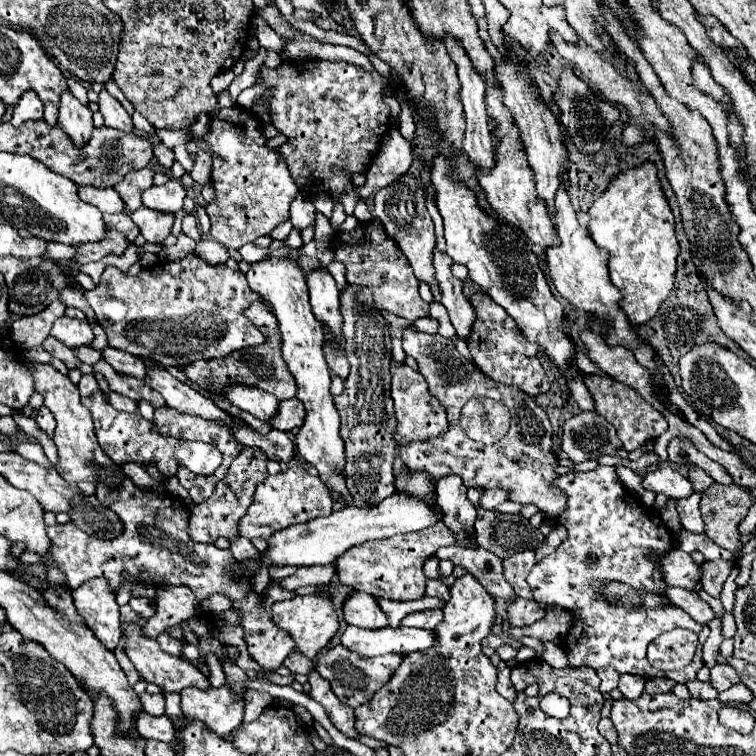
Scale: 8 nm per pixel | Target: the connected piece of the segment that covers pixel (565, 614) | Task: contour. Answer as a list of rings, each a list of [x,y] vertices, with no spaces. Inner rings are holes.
[[[549,605],[545,609],[545,617],[541,621],[533,623],[531,627],[511,631],[511,635],[515,639],[519,639],[523,635],[531,635],[531,637],[537,637],[541,641],[561,643],[563,637],[567,635],[567,631],[571,629],[571,625],[573,625],[573,615],[567,609],[557,607],[557,605]]]

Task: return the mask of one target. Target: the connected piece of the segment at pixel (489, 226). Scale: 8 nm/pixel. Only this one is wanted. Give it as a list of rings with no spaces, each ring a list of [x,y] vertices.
[[[437,157],[433,167],[433,185],[437,189],[437,207],[445,223],[447,255],[453,263],[469,269],[469,279],[477,283],[497,305],[501,305],[517,323],[527,341],[537,343],[555,363],[563,377],[571,379],[571,365],[575,363],[575,345],[567,333],[561,331],[565,313],[561,303],[551,295],[539,259],[529,249],[519,229],[499,223],[477,207],[475,193],[449,177],[449,157]]]

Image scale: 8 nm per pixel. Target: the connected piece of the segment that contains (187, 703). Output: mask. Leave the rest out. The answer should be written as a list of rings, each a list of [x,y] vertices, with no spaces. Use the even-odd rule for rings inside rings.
[[[229,685],[211,689],[183,689],[181,709],[185,717],[203,721],[217,735],[227,737],[243,721],[245,701],[243,697],[233,697]]]

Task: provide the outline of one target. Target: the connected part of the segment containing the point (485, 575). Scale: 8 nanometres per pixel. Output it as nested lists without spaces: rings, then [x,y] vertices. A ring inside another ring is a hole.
[[[459,545],[441,547],[441,549],[437,549],[435,555],[439,559],[453,561],[453,565],[465,567],[491,595],[505,597],[509,601],[515,599],[511,585],[505,581],[501,559],[497,559],[497,555],[493,555],[481,547],[467,549],[467,547],[459,547]]]

